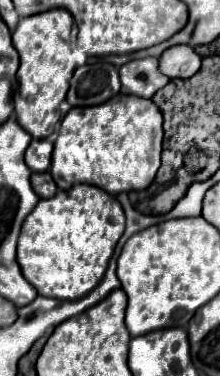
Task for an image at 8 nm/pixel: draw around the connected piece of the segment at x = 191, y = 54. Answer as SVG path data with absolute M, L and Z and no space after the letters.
M176 45L174 49L168 49L166 53L162 53L160 71L170 79L174 77L188 79L200 69L200 63L202 59L194 49L190 49L188 45Z

